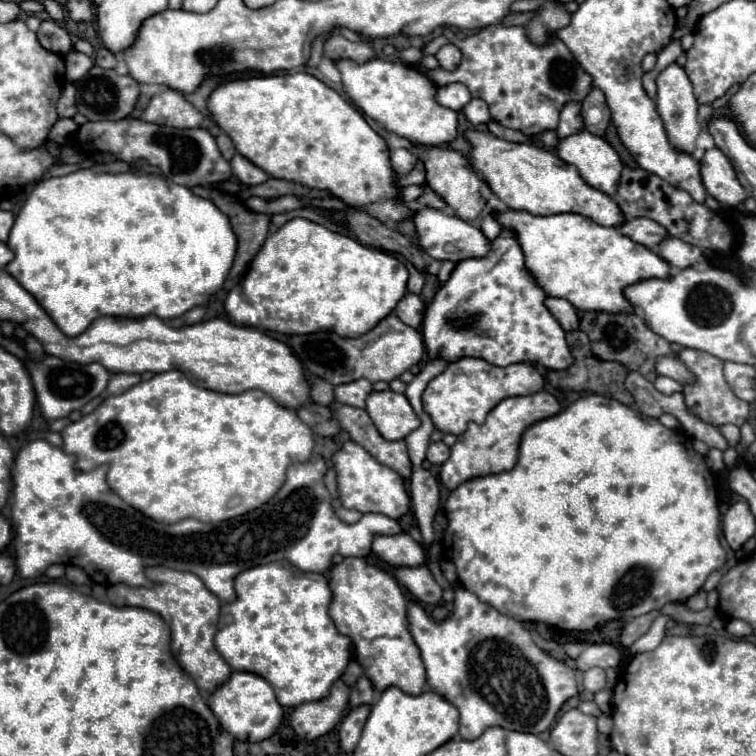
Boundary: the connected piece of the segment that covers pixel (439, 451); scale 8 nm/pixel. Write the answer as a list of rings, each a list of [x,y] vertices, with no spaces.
[[[431,442],[429,450],[427,450],[427,460],[431,464],[443,464],[449,458],[449,446],[445,446],[443,442]]]

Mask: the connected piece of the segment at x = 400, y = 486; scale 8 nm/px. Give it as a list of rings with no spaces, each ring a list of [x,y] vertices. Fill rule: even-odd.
[[[345,442],[343,448],[333,456],[333,466],[337,472],[337,482],[339,482],[339,496],[345,508],[355,508],[363,514],[367,512],[379,512],[389,518],[399,518],[409,510],[409,494],[405,490],[403,478],[379,464],[365,448],[357,446],[355,442]]]

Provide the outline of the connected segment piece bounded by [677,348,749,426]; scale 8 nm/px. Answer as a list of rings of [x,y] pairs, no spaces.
[[[683,348],[677,356],[697,376],[697,382],[695,384],[687,384],[683,388],[685,404],[687,404],[687,410],[691,414],[699,416],[703,422],[713,424],[713,426],[721,426],[721,424],[737,424],[737,426],[741,426],[749,418],[749,404],[747,402],[741,402],[733,394],[733,390],[729,390],[729,386],[725,382],[723,360],[719,360],[717,356],[711,356],[707,352],[701,352],[701,350],[691,350],[691,348]]]

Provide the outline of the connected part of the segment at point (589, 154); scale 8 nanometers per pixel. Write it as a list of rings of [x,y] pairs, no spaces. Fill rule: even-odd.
[[[583,130],[561,140],[557,146],[557,156],[577,166],[581,178],[589,186],[605,192],[607,196],[617,194],[623,162],[607,140]]]

